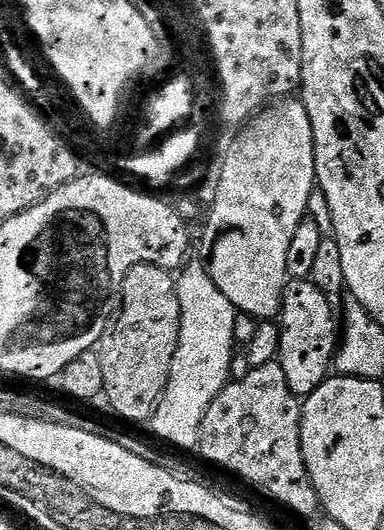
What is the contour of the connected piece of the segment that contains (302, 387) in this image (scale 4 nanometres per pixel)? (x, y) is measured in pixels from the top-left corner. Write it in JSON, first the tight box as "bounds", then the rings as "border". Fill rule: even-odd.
{"bounds":[277,279,340,399],"border":[[[294,279],[282,292],[280,310],[279,351],[277,360],[282,362],[288,387],[299,399],[305,399],[319,389],[331,376],[336,346],[340,340],[336,328],[335,306],[309,279]]]}

